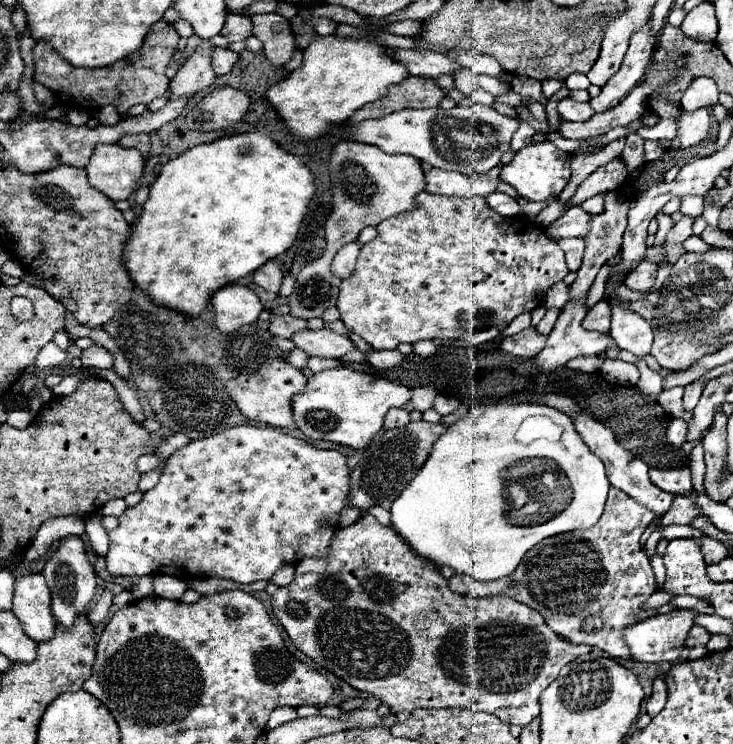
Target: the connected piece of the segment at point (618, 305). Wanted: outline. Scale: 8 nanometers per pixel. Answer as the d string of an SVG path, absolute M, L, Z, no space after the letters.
M609 298L611 306L611 338L621 350L633 354L649 354L653 342L653 330L639 314L629 310L629 300Z

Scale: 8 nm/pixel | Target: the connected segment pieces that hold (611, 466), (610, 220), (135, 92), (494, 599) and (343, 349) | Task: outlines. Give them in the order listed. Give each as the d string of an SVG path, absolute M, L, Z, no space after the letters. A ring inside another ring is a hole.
M577 410L577 414L573 416L573 424L575 424L577 432L581 434L583 442L589 446L589 450L591 450L593 454L597 454L597 456L603 460L603 464L605 464L605 468L607 468L607 478L609 478L611 486L615 486L615 488L627 492L627 496L639 500L639 504L643 504L645 508L651 508L651 512L655 512L657 518L661 518L661 516L665 516L665 514L669 512L669 508L671 508L675 496L671 496L669 492L663 492L663 490L659 490L655 484L651 484L647 464L645 464L643 460L639 460L637 456L633 456L631 452L623 450L623 448L617 444L617 440L615 440L615 436L613 436L611 428L607 428L605 424L601 424L599 420L595 420L591 414L587 414L587 412L583 412L583 410Z
M603 192L601 194L605 200L605 210L601 214L593 214L591 222L589 222L589 232L585 236L585 256L583 256L583 264L577 270L577 280L569 286L569 302L581 298L589 286L593 284L599 268L609 262L621 248L621 236L625 232L627 226L627 210L629 210L629 200L621 198L619 192Z
M159 20L151 26L149 34L145 36L143 46L117 60L111 66L105 68L77 68L71 66L67 60L63 60L49 42L45 40L37 40L33 46L33 62L35 62L35 74L33 78L47 86L51 92L55 92L55 96L59 98L59 102L63 106L69 108L83 108L87 112L93 112L93 108L103 108L107 104L115 106L117 112L121 116L127 114L127 110L135 104L149 104L155 98L163 96L167 86L169 86L169 78L165 76L165 68L177 48L177 32L171 24L167 24L165 20ZM131 76L139 76L139 78L131 78Z
M371 514L361 516L355 524L347 528L337 528L327 556L323 558L303 558L299 564L295 564L295 578L291 584L279 588L273 594L273 614L289 634L291 642L295 648L299 648L303 654L307 654L311 660L315 660L321 668L333 672L353 688L377 696L383 704L387 704L393 712L401 710L415 710L415 708L447 708L447 706L457 706L457 708L471 708L471 710L481 710L481 712L491 712L499 720L507 724L519 724L525 726L533 718L539 716L539 694L557 678L559 670L575 660L581 654L589 654L591 646L585 644L571 644L559 638L555 632L551 632L539 612L533 608L527 608L525 604L519 604L517 600L511 600L507 596L487 596L487 598L473 598L473 596L463 596L457 592L451 592L447 586L447 580L439 574L435 564L427 564L429 560L421 560L409 546L407 542L391 528L379 524Z
M329 328L321 330L303 330L297 332L293 344L301 348L307 356L321 356L321 358L343 358L347 352L353 350L353 342L347 336L335 334Z

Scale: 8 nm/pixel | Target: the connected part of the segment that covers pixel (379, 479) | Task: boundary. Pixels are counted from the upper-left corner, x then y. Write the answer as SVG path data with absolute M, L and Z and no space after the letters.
M425 420L409 422L403 428L391 428L379 434L363 452L361 460L353 468L353 480L349 488L349 504L367 510L369 506L383 506L389 510L391 502L403 492L403 488L411 482L417 470L425 464L431 454L435 440L447 430L445 424L431 424Z

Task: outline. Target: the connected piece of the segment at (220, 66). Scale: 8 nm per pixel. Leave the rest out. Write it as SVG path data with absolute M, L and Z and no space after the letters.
M215 48L215 52L213 52L213 70L215 70L215 74L217 76L227 74L233 68L233 64L237 62L237 58L239 58L239 54L235 54L229 48Z

